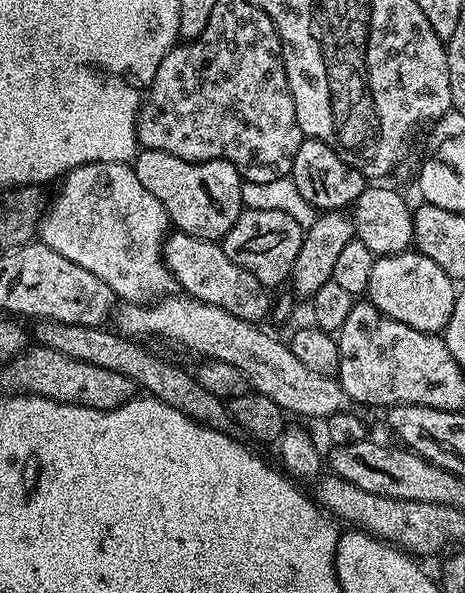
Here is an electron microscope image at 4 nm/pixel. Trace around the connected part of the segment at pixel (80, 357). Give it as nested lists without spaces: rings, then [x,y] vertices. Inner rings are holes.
[[[41,319],[33,322],[30,335],[41,347],[49,347],[58,353],[66,353],[66,357],[74,357],[78,361],[86,361],[90,365],[99,365],[102,369],[114,369],[114,373],[122,373],[122,377],[130,377],[137,388],[145,389],[151,398],[170,405],[170,409],[178,409],[178,413],[186,413],[194,421],[216,431],[231,432],[234,424],[229,415],[225,400],[214,397],[214,393],[206,393],[202,385],[198,385],[195,374],[191,370],[179,367],[152,351],[143,347],[143,342],[135,338],[121,335],[115,330],[107,331],[107,326],[87,327],[77,323],[63,323],[53,319]]]

